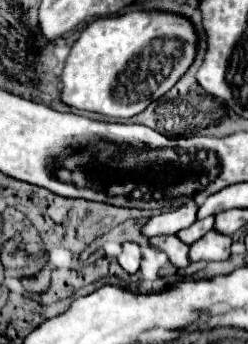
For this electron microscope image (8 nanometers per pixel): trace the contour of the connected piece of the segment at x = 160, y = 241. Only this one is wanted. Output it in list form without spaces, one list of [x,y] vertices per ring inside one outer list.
[[[154,236],[154,238],[150,238],[150,244],[164,250],[168,254],[170,262],[176,264],[178,268],[186,268],[190,264],[190,260],[188,260],[190,246],[186,246],[178,236]]]

